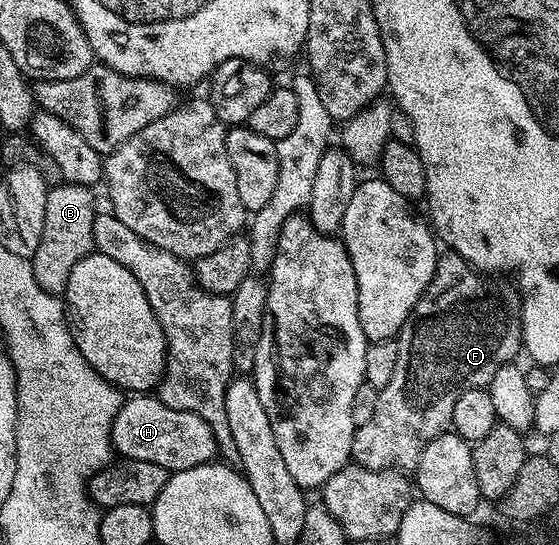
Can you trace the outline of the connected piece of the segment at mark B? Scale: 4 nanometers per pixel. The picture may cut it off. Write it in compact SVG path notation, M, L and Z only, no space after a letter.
M64 182L58 186L52 186L45 197L45 229L41 229L41 242L37 244L37 253L33 253L30 260L37 285L41 285L45 293L62 296L77 261L95 251L93 221L97 208L96 192L92 188Z

